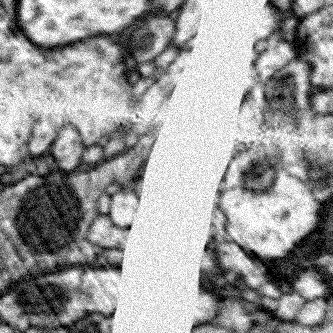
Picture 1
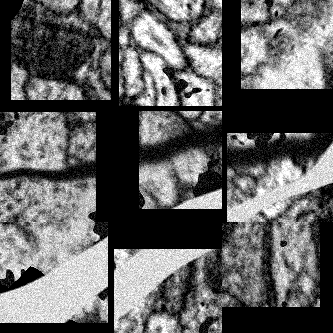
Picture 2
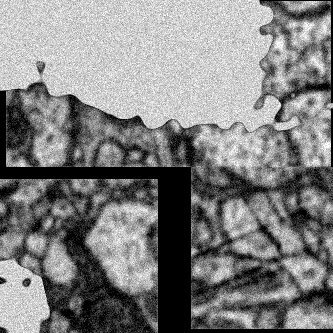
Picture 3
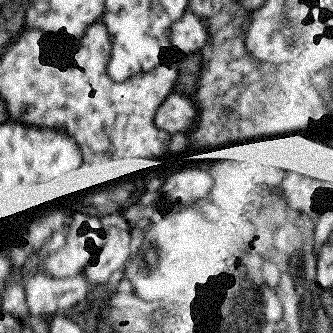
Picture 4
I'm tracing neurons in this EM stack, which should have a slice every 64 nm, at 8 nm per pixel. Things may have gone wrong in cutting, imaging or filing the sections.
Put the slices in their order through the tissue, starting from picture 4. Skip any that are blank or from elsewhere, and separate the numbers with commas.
4, 2, 3, 1

